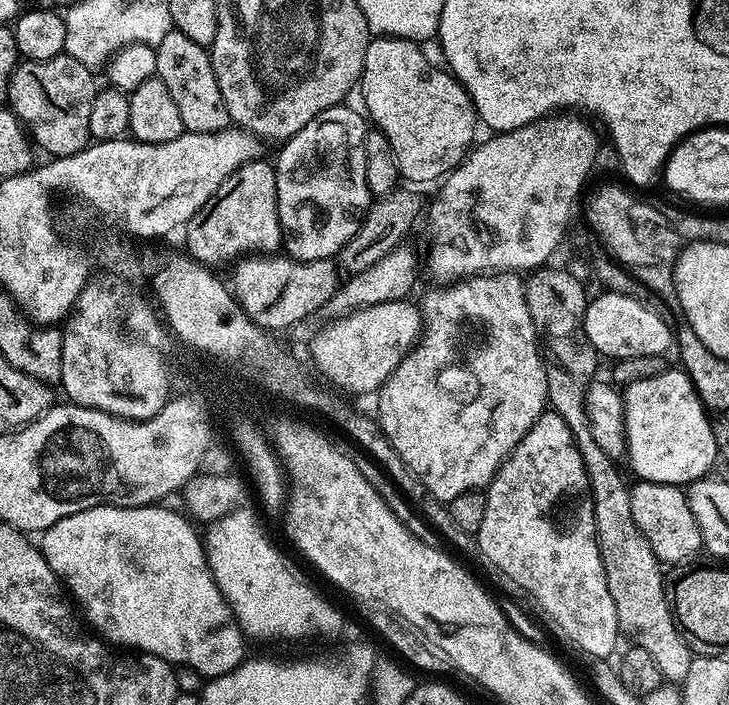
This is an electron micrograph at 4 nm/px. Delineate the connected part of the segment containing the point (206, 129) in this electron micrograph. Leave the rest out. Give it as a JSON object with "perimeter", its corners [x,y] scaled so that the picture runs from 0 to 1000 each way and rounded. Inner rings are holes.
{"perimeter":[[[240,43],[228,48],[222,60],[213,67],[215,96],[213,106],[228,116],[228,128],[233,128],[233,139],[239,139],[239,150],[244,150],[244,162],[250,167],[254,187],[285,190],[303,187],[314,180],[310,145],[305,145],[305,128],[299,128],[299,111],[294,111],[294,94],[287,70],[272,65],[255,48]]]}

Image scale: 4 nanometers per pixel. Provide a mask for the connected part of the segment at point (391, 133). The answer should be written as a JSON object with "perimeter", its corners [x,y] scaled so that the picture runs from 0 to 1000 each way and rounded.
{"perimeter":[[[516,51],[502,65],[502,88],[494,106],[491,132],[499,140],[498,157],[503,169],[535,201],[535,213],[543,226],[550,251],[561,262],[587,261],[591,255],[608,257],[642,220],[654,197],[656,166],[647,140],[639,133],[624,108],[608,95],[597,96],[582,81],[575,61],[568,57],[547,57],[545,51]]]}

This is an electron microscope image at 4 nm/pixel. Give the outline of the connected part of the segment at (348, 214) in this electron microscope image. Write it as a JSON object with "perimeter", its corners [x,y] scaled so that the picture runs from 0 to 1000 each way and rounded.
{"perimeter":[[[469,146],[453,156],[442,156],[442,162],[420,173],[409,190],[388,200],[385,210],[390,211],[376,226],[387,352],[402,369],[455,369],[465,365],[475,343],[480,343],[492,326],[499,304],[513,284],[502,264],[502,170],[492,157],[488,160],[477,152],[476,146]]]}

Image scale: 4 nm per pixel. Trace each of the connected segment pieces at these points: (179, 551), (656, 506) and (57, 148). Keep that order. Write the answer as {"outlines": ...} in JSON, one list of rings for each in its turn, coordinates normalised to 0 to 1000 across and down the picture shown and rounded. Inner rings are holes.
{"outlines":[[[[136,715],[60,750],[52,776],[107,862],[110,855],[114,878],[121,878],[150,915],[188,919],[188,926],[215,930],[237,945],[265,948],[281,962],[320,953],[337,935],[337,898],[294,826],[276,756],[273,760],[263,750],[265,739],[257,730],[246,732],[225,719],[230,718],[158,721]]],[[[878,681],[872,688],[868,685],[864,692],[864,729],[870,729],[875,752],[881,752],[886,769],[892,769],[907,801],[937,800],[962,782],[966,765],[937,691],[890,681]]],[[[89,77],[75,79],[67,85],[33,85],[23,89],[22,98],[16,102],[16,109],[11,118],[10,146],[16,155],[22,169],[33,177],[41,189],[43,197],[51,206],[55,204],[67,217],[67,223],[95,221],[107,218],[121,209],[123,194],[123,150],[129,150],[129,139],[134,129],[134,118],[126,109],[128,98],[107,84]]]]}

